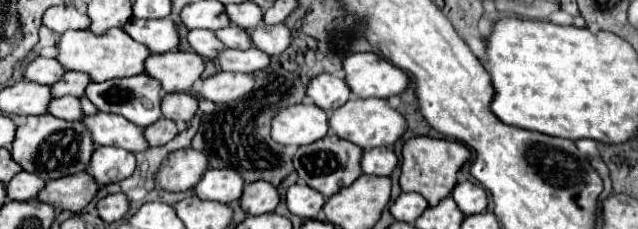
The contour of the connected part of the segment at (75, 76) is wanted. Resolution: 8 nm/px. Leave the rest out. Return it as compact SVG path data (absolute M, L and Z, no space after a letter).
M77 71L75 73L65 73L57 83L51 85L51 95L53 97L65 97L65 95L83 97L89 81L91 79L87 79L87 75L83 75L83 73L77 73Z

